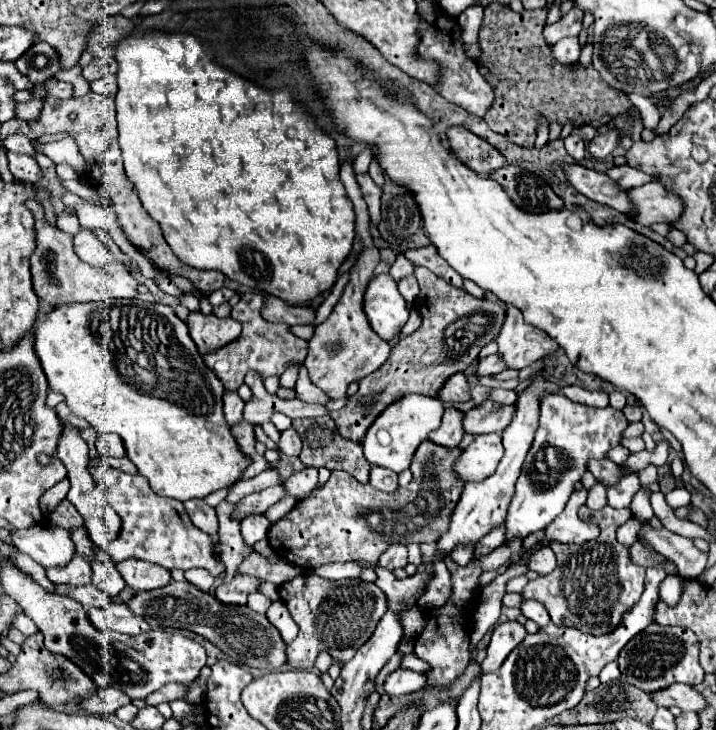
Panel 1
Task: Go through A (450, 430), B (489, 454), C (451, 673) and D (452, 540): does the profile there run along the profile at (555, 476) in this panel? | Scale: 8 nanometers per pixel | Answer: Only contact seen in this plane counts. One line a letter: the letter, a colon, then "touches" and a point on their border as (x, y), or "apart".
A: apart
B: apart
C: touches (514, 538)
D: touches (527, 451)

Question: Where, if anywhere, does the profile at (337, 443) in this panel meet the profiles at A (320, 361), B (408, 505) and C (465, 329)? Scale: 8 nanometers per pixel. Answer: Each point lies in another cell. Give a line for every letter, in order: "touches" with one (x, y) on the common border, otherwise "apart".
A: apart
B: touches (351, 475)
C: touches (339, 432)

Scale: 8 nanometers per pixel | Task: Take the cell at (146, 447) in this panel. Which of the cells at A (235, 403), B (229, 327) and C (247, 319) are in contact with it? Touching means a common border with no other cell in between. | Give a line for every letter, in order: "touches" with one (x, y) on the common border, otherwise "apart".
A: touches (223, 410)
B: touches (192, 339)
C: touches (213, 373)

